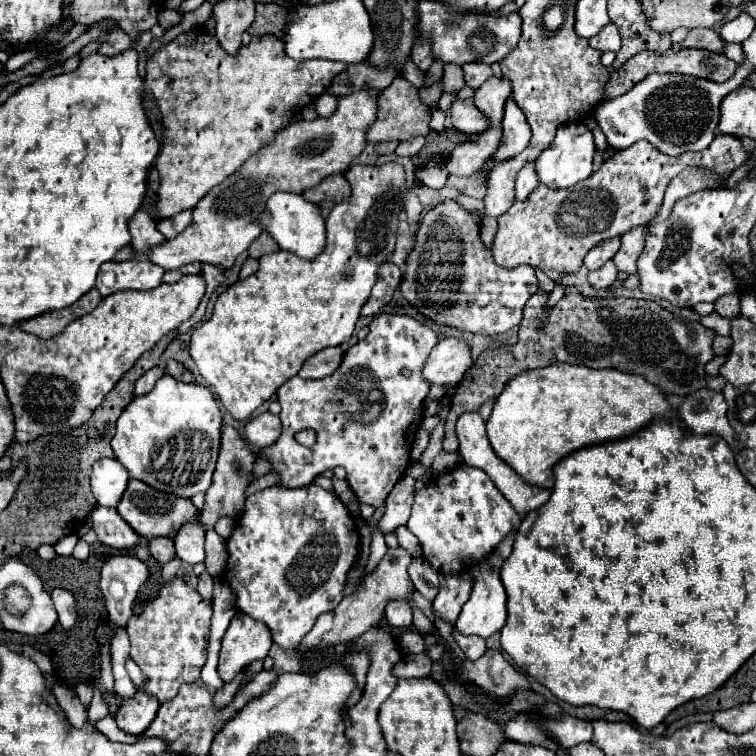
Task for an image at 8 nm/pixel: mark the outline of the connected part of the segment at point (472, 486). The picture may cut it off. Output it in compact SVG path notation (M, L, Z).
M457 465L453 471L447 471L433 479L423 491L415 495L413 511L407 521L407 529L419 539L423 557L443 575L453 575L465 569L475 567L483 557L489 557L495 547L521 525L521 515L511 507L511 503L493 487L493 481L487 477L485 471L469 465Z

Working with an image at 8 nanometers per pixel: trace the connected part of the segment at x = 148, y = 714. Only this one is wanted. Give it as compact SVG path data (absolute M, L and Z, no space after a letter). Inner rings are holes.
M135 693L135 697L125 699L121 709L117 711L117 725L129 735L143 735L143 731L151 725L159 709L159 701L149 693Z

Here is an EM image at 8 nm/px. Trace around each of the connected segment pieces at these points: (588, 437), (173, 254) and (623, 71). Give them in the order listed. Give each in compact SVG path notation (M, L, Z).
M553 361L553 365L547 365L545 369L519 373L505 385L503 393L495 399L491 417L487 421L487 435L497 457L503 459L525 483L551 489L553 465L561 457L589 445L627 437L645 427L655 417L679 419L679 415L669 409L669 403L665 401L663 393L655 385L647 383L643 377L633 377L613 369L591 369L585 365Z
M361 89L349 97L337 97L337 109L331 117L289 123L285 129L281 129L271 145L263 147L259 153L247 159L237 173L213 187L195 205L193 223L177 237L155 247L149 259L163 269L179 269L193 261L229 269L261 233L255 217L261 213L261 209L265 209L265 203L273 193L303 193L305 189L319 185L325 177L347 171L351 161L367 145L365 131L377 119L377 99L379 93Z
M679 45L671 47L665 53L649 53L649 51L641 51L635 57L631 57L621 69L611 71L609 75L609 83L605 83L605 97L613 99L619 95L625 95L629 89L633 89L633 85L637 85L639 81L643 81L649 73L677 73L677 75L691 75L691 77L703 77L715 83L723 83L727 79L731 79L737 71L737 63L727 59L723 53L709 53L707 49L679 49Z

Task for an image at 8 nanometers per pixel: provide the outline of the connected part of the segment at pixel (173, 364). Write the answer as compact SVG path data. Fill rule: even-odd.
M169 359L167 361L167 369L165 369L171 377L175 377L175 379L179 379L179 381L183 381L183 383L193 383L195 379L193 379L193 375L183 367L183 365L179 365L177 361L173 361L173 359Z

